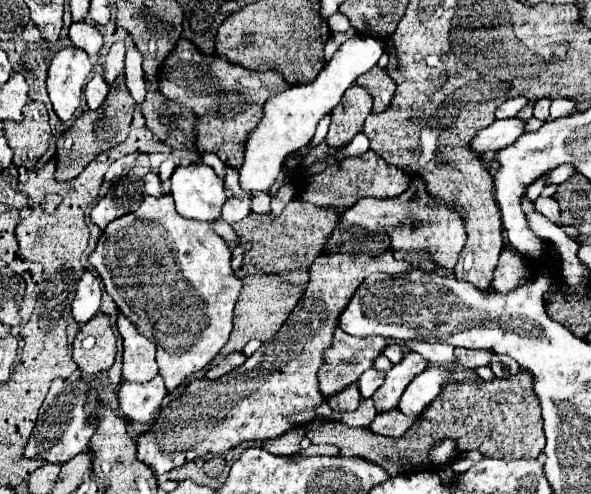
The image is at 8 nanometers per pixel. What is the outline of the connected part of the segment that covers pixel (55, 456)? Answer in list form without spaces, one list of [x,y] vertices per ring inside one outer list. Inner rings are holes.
[[[60,377],[54,379],[48,395],[40,407],[38,421],[32,431],[32,439],[28,439],[24,455],[38,457],[38,459],[44,459],[50,463],[66,463],[68,459],[72,459],[74,455],[84,451],[98,425],[96,415],[86,415],[86,401],[90,397],[98,399],[100,389],[104,389],[104,385],[98,379],[86,379],[86,377],[80,377],[76,381],[68,381],[68,379],[60,379]]]

